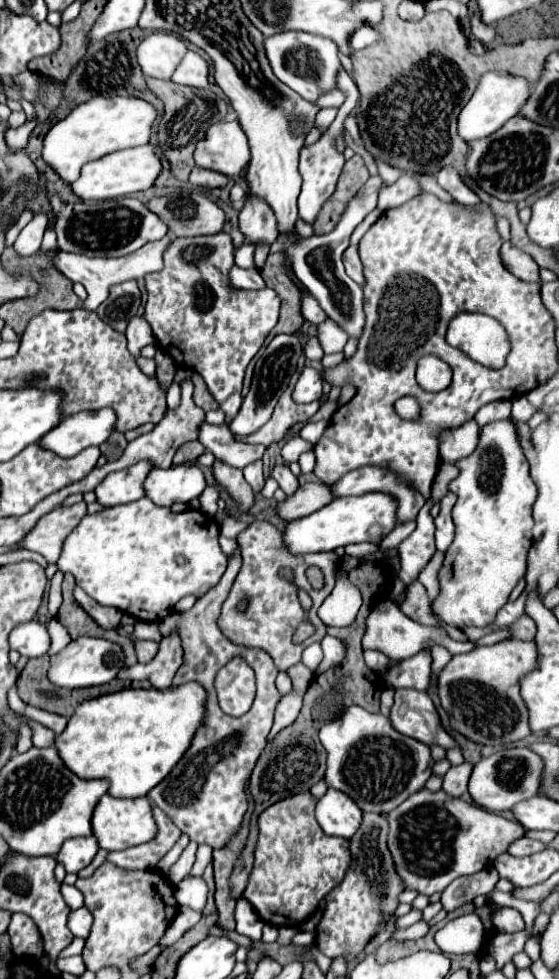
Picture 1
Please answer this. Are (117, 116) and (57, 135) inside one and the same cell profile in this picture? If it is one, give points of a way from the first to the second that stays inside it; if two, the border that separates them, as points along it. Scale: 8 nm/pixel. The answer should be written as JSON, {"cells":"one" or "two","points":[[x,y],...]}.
{"cells":"one","points":[[87,124]]}

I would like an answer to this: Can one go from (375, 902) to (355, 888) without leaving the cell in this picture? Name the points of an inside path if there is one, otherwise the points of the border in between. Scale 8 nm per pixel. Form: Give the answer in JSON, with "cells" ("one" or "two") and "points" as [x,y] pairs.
{"cells":"one","points":[[366,889]]}

